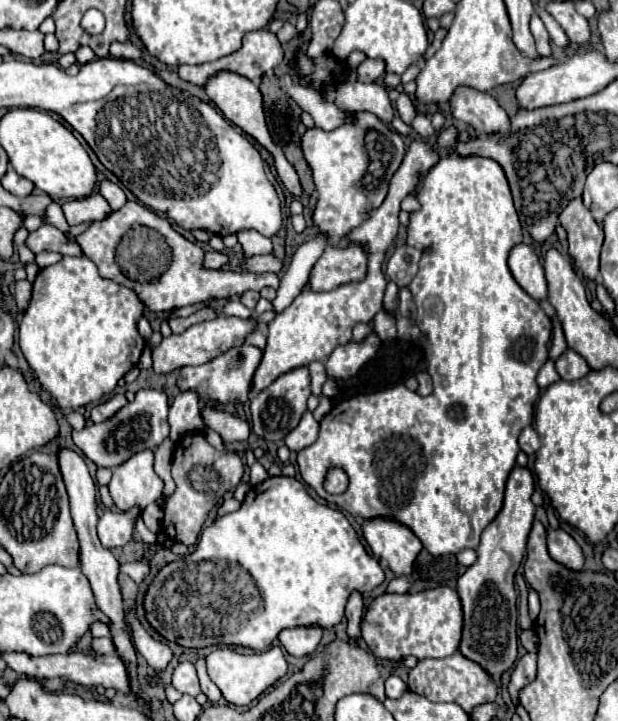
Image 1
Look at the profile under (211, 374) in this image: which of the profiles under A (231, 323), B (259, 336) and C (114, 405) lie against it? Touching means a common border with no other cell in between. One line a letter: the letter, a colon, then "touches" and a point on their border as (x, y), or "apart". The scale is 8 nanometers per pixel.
A: touches (219, 354)
B: touches (254, 346)
C: apart

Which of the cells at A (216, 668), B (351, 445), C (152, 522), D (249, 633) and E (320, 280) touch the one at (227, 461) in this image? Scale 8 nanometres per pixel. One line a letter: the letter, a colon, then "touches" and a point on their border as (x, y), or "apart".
A: apart
B: apart
C: touches (163, 512)
D: touches (199, 536)
E: apart

